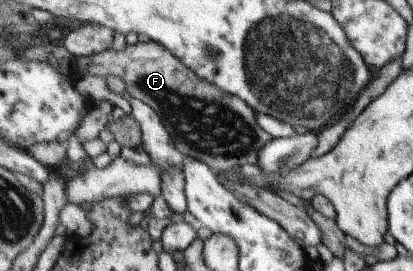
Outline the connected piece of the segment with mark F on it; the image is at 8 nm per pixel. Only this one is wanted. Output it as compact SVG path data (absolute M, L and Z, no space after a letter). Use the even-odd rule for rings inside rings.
M157 41L138 42L129 45L129 48L121 52L115 52L111 48L93 56L81 57L77 59L77 65L84 75L93 74L93 76L103 78L112 75L122 79L130 96L143 100L145 104L156 110L157 114L160 114L161 122L171 134L175 146L183 154L203 160L216 174L229 172L235 168L256 168L260 163L260 153L274 140L274 137L259 125L258 114L247 102L243 102L237 96L224 93L215 83L197 76L197 73L181 61L180 57L176 57L173 52Z

